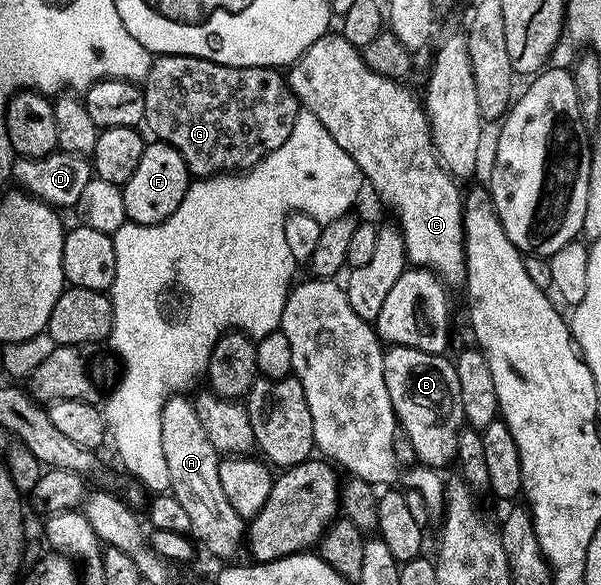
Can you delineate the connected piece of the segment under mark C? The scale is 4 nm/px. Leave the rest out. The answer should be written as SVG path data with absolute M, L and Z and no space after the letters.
M327 34L319 38L316 42L312 42L312 46L308 46L308 50L304 50L304 54L299 60L294 61L288 68L288 79L290 89L297 96L299 105L310 115L315 116L318 121L328 130L328 134L332 134L332 138L336 138L336 146L340 146L340 150L344 150L356 162L358 171L363 177L374 187L374 192L395 212L396 223L398 229L402 231L404 238L404 246L406 247L406 259L411 265L419 268L429 268L430 271L437 274L442 279L442 283L447 286L465 285L466 283L466 251L464 250L464 226L462 225L462 205L464 203L463 193L458 193L455 177L446 171L443 163L438 158L437 152L434 150L434 139L430 133L430 120L426 116L426 110L423 101L410 88L405 88L405 83L388 78L384 74L376 74L376 70L372 70L364 62L362 53L352 42L348 42L348 38L344 38L341 34Z

